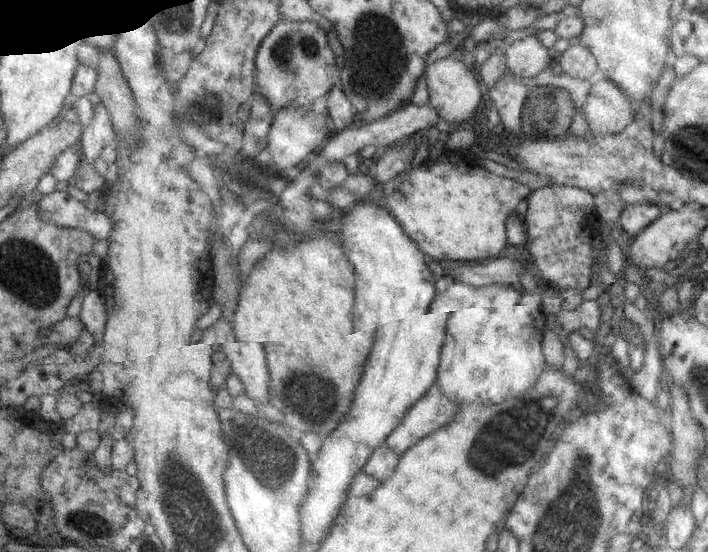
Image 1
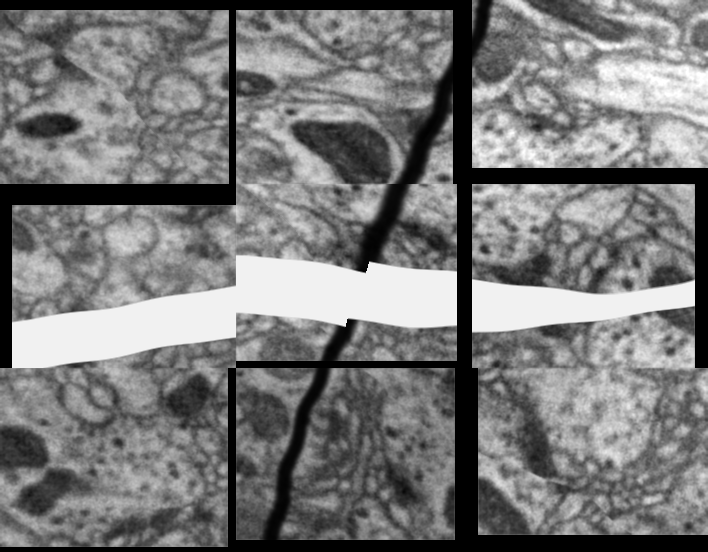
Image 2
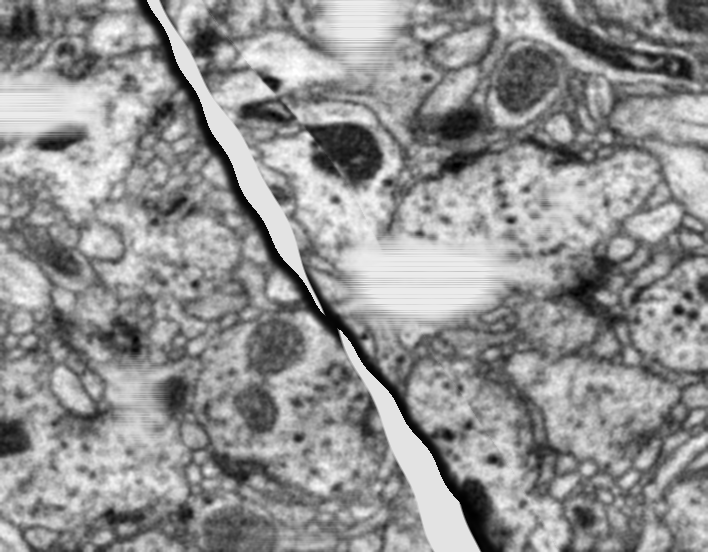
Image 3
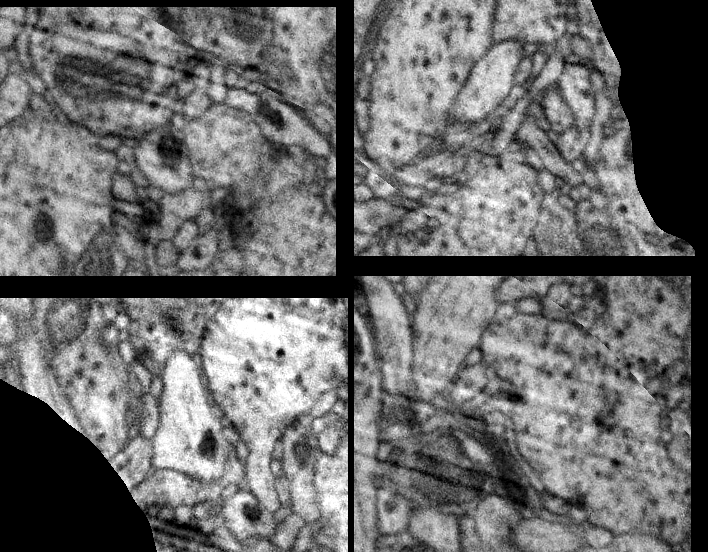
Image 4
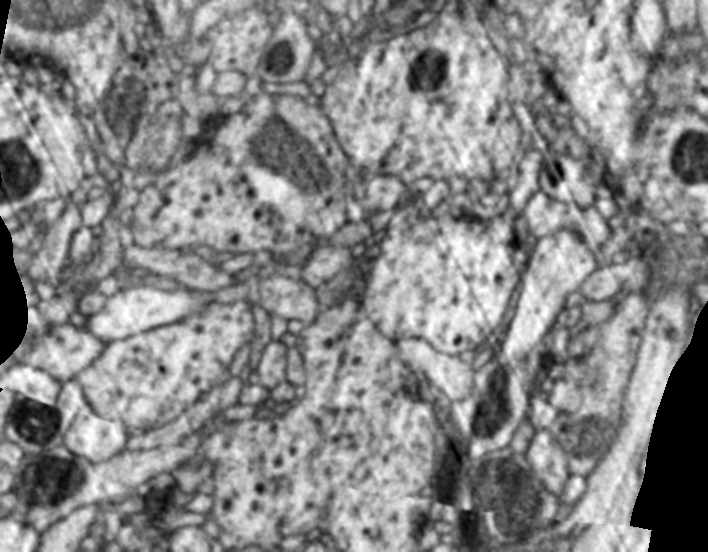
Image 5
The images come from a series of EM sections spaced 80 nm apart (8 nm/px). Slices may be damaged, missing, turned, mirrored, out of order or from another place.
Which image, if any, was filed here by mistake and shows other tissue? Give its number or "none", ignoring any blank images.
1

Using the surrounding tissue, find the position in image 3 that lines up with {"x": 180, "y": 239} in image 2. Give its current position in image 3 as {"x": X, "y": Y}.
{"x": 150, "y": 247}

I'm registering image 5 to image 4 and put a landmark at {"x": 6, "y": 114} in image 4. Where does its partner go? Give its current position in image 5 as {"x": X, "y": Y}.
{"x": 390, "y": 185}

